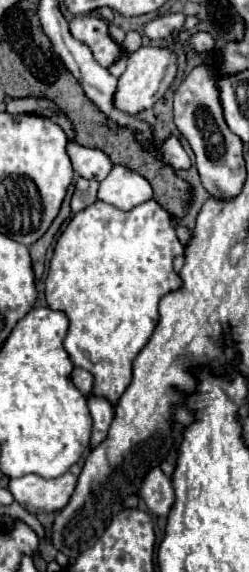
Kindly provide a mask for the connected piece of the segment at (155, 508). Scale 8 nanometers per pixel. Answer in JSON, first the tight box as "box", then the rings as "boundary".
{"box":[139,467,175,517],"boundary":[[[159,467],[151,469],[145,475],[139,495],[147,503],[149,511],[155,513],[157,517],[167,517],[171,507],[173,507],[173,503],[175,503],[175,493],[173,493],[171,479],[165,477]]]}

